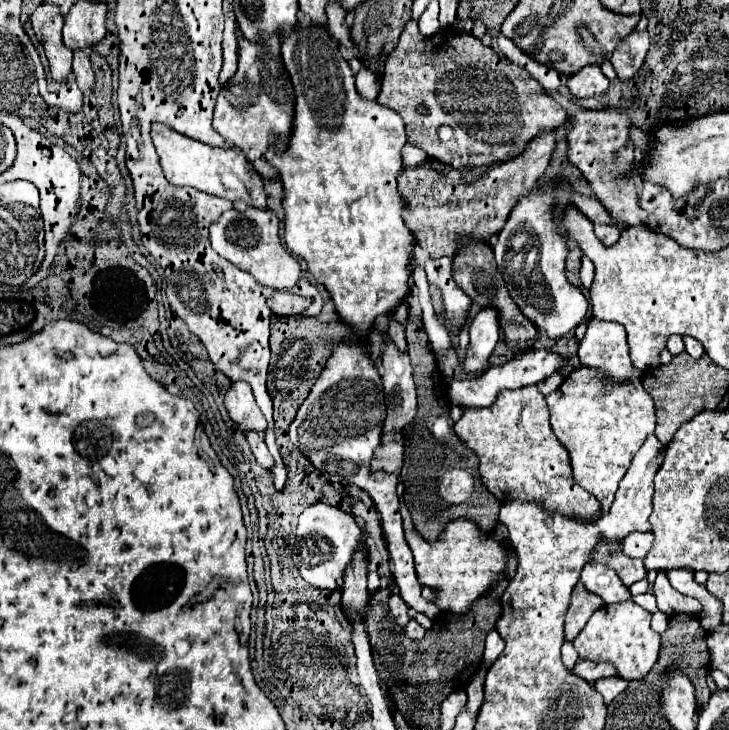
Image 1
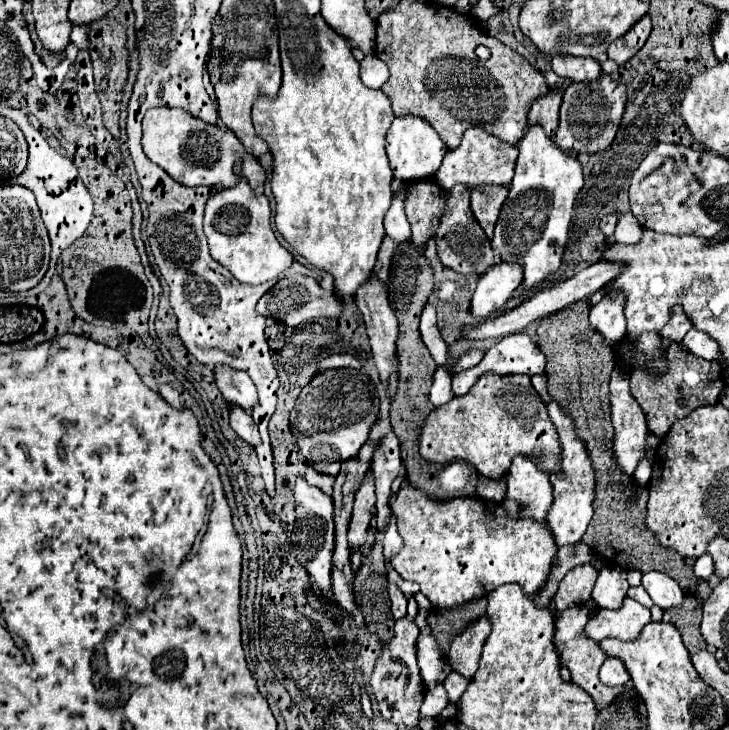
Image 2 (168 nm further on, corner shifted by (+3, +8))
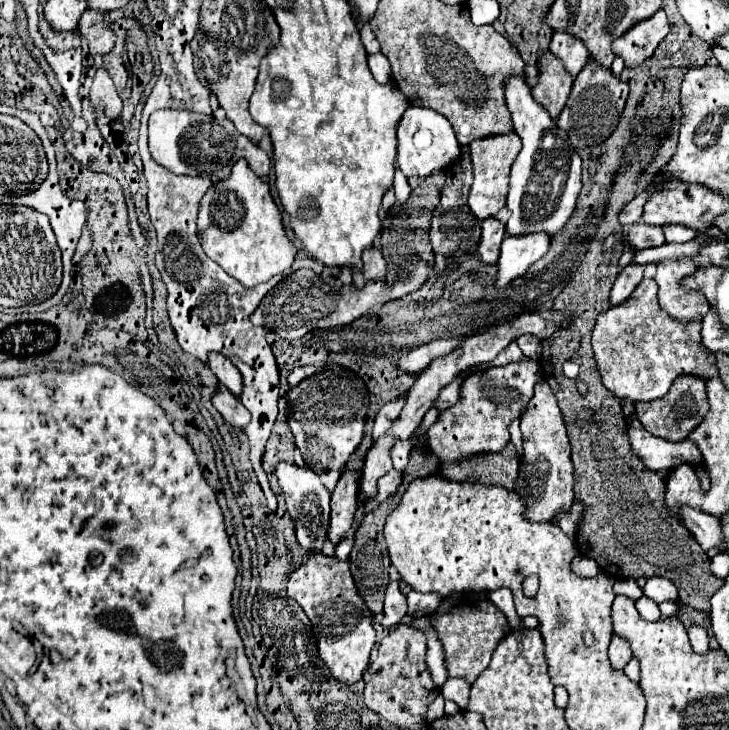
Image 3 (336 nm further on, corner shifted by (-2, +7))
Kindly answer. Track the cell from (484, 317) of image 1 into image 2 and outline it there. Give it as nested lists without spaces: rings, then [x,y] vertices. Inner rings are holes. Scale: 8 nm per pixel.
[[[497,264],[491,272],[483,274],[477,282],[477,290],[471,298],[469,312],[477,320],[493,318],[509,300],[513,290],[519,286],[521,280],[521,266],[519,264]]]

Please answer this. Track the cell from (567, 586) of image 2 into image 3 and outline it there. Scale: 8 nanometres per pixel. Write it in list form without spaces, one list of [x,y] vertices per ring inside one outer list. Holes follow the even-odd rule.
[[[576,555],[574,559],[572,559],[572,571],[578,575],[578,577],[594,577],[594,575],[598,575],[598,565],[596,565],[596,561],[592,561],[592,559],[588,559],[588,557],[584,557],[584,555]]]

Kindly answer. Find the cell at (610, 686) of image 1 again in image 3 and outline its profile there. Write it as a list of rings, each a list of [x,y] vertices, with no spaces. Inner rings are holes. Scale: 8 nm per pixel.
[[[612,635],[612,643],[610,643],[610,661],[614,665],[614,669],[624,669],[624,665],[630,661],[632,657],[632,649],[630,643],[620,637],[620,635]]]

